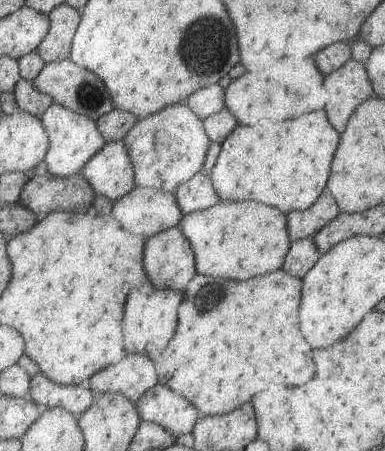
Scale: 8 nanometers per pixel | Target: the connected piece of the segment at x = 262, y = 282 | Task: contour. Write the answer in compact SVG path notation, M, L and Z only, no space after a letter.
M282 268L265 274L264 276L253 276L248 280L226 280L223 278L214 278L195 274L187 282L185 289L181 292L181 301L175 307L175 329L171 333L171 309L169 309L169 297L167 297L167 289L160 290L152 287L151 293L139 293L139 295L127 295L125 299L125 311L123 311L123 349L128 353L145 354L153 363L158 377L158 383L168 387L172 392L184 397L195 409L198 409L203 416L220 416L229 413L243 402L249 401L257 392L263 391L269 383L281 383L281 385L289 385L289 377L287 377L287 359L295 359L297 363L305 363L305 367L309 367L307 363L311 361L309 355L307 359L299 359L299 347L309 347L307 341L301 337L299 327L297 327L297 307L300 302L300 291L302 288L302 280L288 273Z

